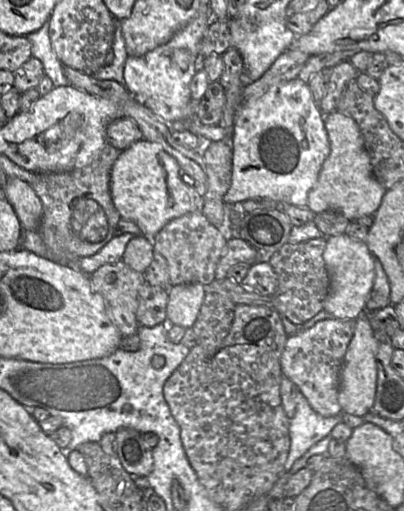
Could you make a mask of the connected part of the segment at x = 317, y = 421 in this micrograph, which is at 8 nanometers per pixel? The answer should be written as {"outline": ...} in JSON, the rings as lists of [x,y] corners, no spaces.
{"outline":[[[297,391],[294,414],[289,420],[290,447],[284,464],[285,472],[289,472],[299,458],[312,446],[329,436],[332,429],[342,421],[342,413],[331,417],[315,413],[305,397]]]}

